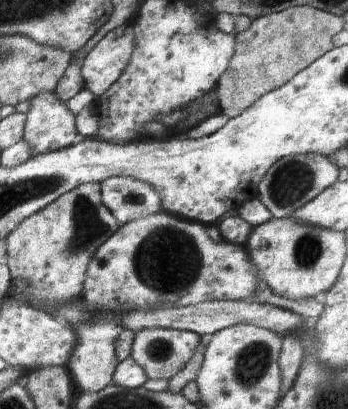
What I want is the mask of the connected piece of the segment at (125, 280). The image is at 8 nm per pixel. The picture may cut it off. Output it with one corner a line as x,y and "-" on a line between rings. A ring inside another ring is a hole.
167,211
120,225
118,231
95,252
86,273
85,291
82,293
86,305
97,308
98,316
76,327
79,335
77,345
68,363
73,377
83,392
101,392
112,383
115,368
118,367
118,335
125,329
120,314
138,312
159,306
192,306
213,300
252,301
258,292
258,272
249,253
242,246
222,241
215,242
207,234
206,225
179,218

